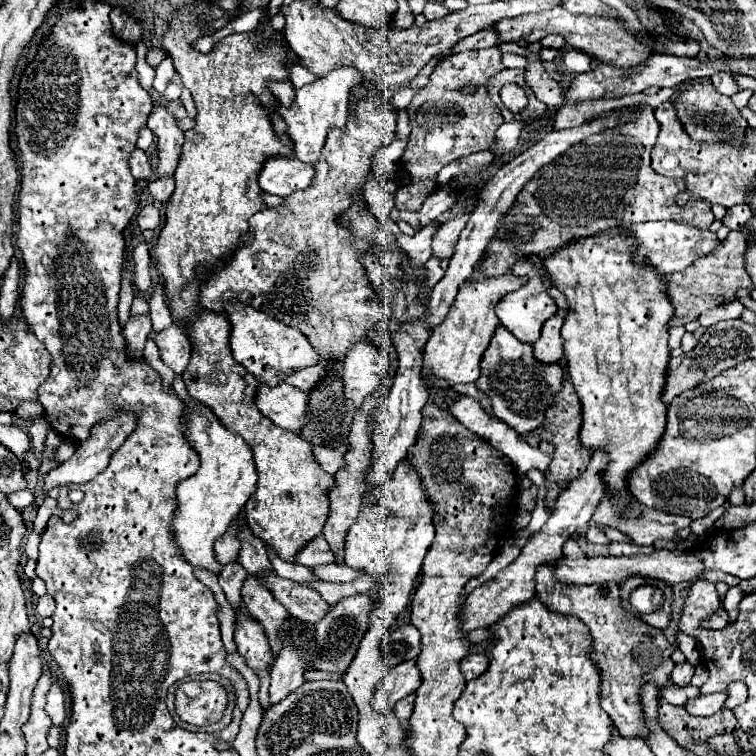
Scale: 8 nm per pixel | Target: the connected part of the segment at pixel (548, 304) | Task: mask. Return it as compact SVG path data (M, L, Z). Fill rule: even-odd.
M544 250L540 254L532 254L532 256L526 256L524 260L518 260L514 266L512 266L512 274L514 276L526 276L528 282L524 284L524 288L518 288L516 292L504 296L498 304L496 304L496 316L500 318L500 322L520 340L520 342L526 342L526 344L534 344L538 338L540 338L540 330L544 326L544 322L548 318L552 318L552 314L558 312L558 306L554 302L554 298L548 294L546 290L546 268L544 268L544 258L548 258L552 254L552 250Z

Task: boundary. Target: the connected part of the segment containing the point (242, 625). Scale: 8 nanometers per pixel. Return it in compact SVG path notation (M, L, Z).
M242 610L236 612L238 626L234 632L234 642L238 646L238 652L246 658L246 664L258 674L260 678L260 704L264 710L270 710L272 704L268 702L268 666L272 664L272 652L268 646L268 638L260 624L252 620L252 616L246 616Z

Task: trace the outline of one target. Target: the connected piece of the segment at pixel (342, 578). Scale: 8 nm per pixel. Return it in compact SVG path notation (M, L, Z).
M336 564L314 566L312 572L316 574L316 578L326 580L326 582L350 582L350 580L360 576L360 574L352 574L350 566L336 566Z

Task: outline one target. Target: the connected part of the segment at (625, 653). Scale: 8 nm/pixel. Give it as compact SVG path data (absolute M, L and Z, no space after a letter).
M544 564L536 572L536 596L548 610L576 616L588 626L592 638L590 656L594 658L602 678L600 706L606 710L606 714L610 714L620 734L628 738L644 738L648 730L644 726L644 716L640 714L642 706L638 700L638 690L648 680L654 680L662 688L674 668L670 658L674 648L666 642L662 630L648 626L640 616L622 608L616 582L604 582L596 586L566 586L554 580L554 564Z

